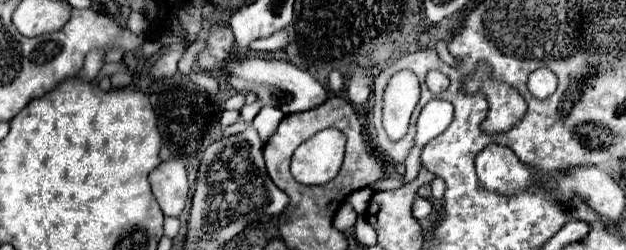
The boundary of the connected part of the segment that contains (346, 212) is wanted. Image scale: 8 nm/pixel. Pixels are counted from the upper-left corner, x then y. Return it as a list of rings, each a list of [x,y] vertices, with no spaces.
[[[342,203],[334,215],[334,227],[340,231],[346,231],[356,223],[356,217],[358,217],[356,211],[348,203]]]

